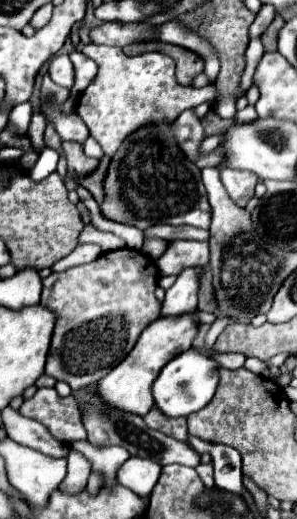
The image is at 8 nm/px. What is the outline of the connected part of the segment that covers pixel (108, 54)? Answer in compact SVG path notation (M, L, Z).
M95 43L83 45L81 51L97 63L97 75L79 95L75 113L85 121L91 137L97 139L103 153L109 157L135 129L149 125L151 121L175 121L181 111L197 107L203 101L213 101L216 97L217 88L212 83L202 88L179 85L175 79L175 61L163 53L127 57L119 47Z

